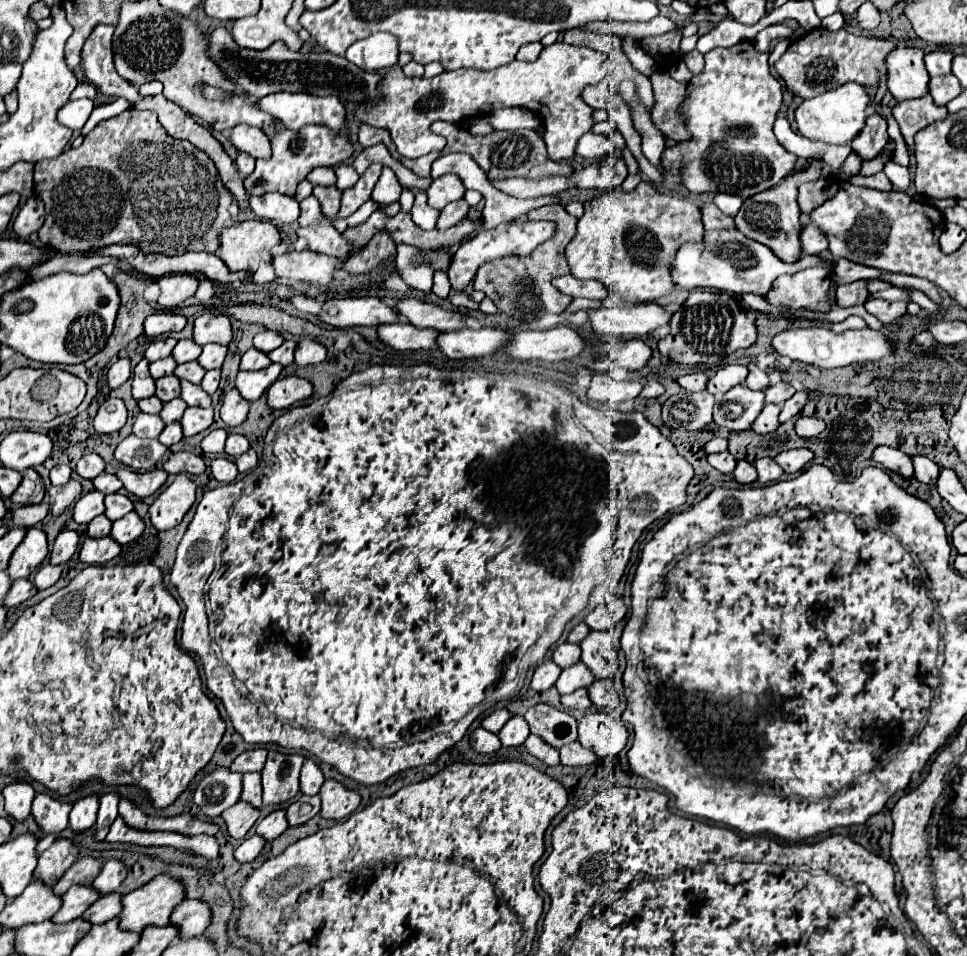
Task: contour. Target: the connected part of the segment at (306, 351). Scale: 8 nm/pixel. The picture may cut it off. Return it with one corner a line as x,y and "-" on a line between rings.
302,338
298,342
298,348
294,352
294,362
298,366
310,366
310,364
320,364
328,358
328,350
324,344
320,344
318,340
312,338

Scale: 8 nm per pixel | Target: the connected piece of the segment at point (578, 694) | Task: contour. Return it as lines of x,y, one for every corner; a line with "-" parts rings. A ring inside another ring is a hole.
580,688
580,690
574,690
572,694
562,696
562,704
564,708
576,708
576,710
588,710
592,706
586,688

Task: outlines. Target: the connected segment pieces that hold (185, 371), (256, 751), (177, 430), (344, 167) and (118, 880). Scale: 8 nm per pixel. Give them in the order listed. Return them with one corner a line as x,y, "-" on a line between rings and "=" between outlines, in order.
194,360
194,362
184,362
184,364
180,364
180,366
174,370
174,374
176,374
180,380
190,380
190,382
194,382
194,384
200,384
202,378
204,378
204,374
206,374
206,370
=
252,748
242,752
234,762
232,762
232,770
236,772
260,772
266,760
266,750
264,748
=
176,422
176,424
168,424
164,430
162,430
162,434
158,436
158,440
164,444
164,446
172,446
172,444
176,444
176,442
180,442
180,438
182,438
182,426
=
340,164
340,166
336,166
336,176
338,176
338,180
336,180
336,188
338,190
352,188
358,182
358,178
360,178
356,174
356,170
354,170
352,164
=
108,860
104,866
102,866
102,872
98,874
98,878
94,880
94,888
100,892
100,894
108,894
108,892
116,892
120,888
120,884
124,882
128,874
128,868
122,860

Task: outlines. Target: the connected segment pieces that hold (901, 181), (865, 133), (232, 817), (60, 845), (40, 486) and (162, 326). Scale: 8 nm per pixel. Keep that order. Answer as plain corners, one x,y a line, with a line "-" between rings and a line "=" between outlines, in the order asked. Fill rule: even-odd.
892,160
888,162
888,166
884,168
884,174
888,176
888,180
890,180
890,170
894,172
894,176
892,176
892,182
894,182
894,186
896,188
900,188
900,190
906,190
908,188
908,184
910,184
910,176
908,176
908,168
902,168
902,166
898,166
898,164
894,164
=
880,114
868,116
864,130
860,132
860,136
856,136
852,140
852,150
858,152
862,160
874,158
876,154
880,154
880,150
884,150
884,146
890,140
886,128
888,128
888,124
=
240,800
234,806
230,806
228,810
224,810
222,818
228,824
228,834
232,838
244,838
246,832
254,826
254,822
258,820
260,810
254,808
252,804
=
70,838
56,840
48,850
44,850
38,856
38,866
36,866
34,878
40,878
46,884
54,886
62,878
62,874
78,860
78,856
74,854
76,848
78,846
=
34,468
24,470
22,482
16,488
16,492
10,496
14,504
18,506
28,506
28,504
40,504
44,498
44,480
38,476
38,472
=
158,312
146,318
144,334
146,336
162,336
166,332
180,332
186,326
186,316
174,312

